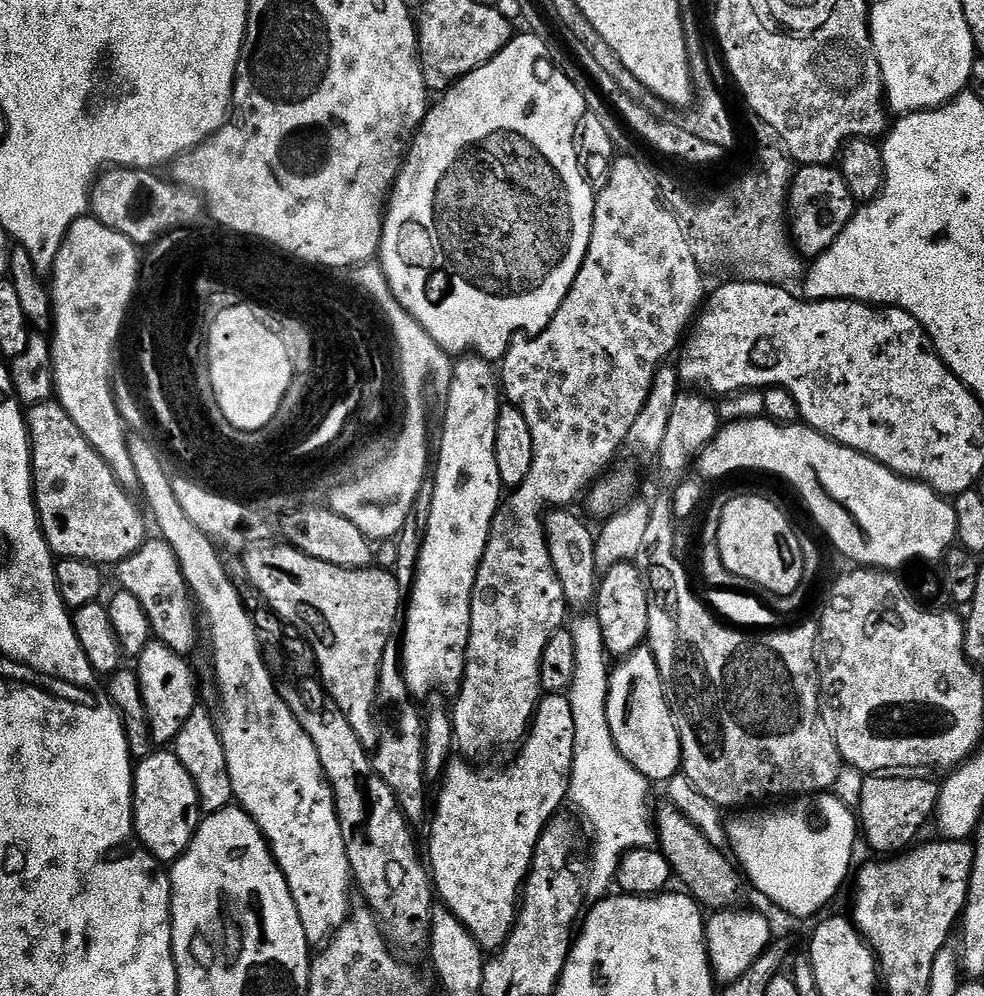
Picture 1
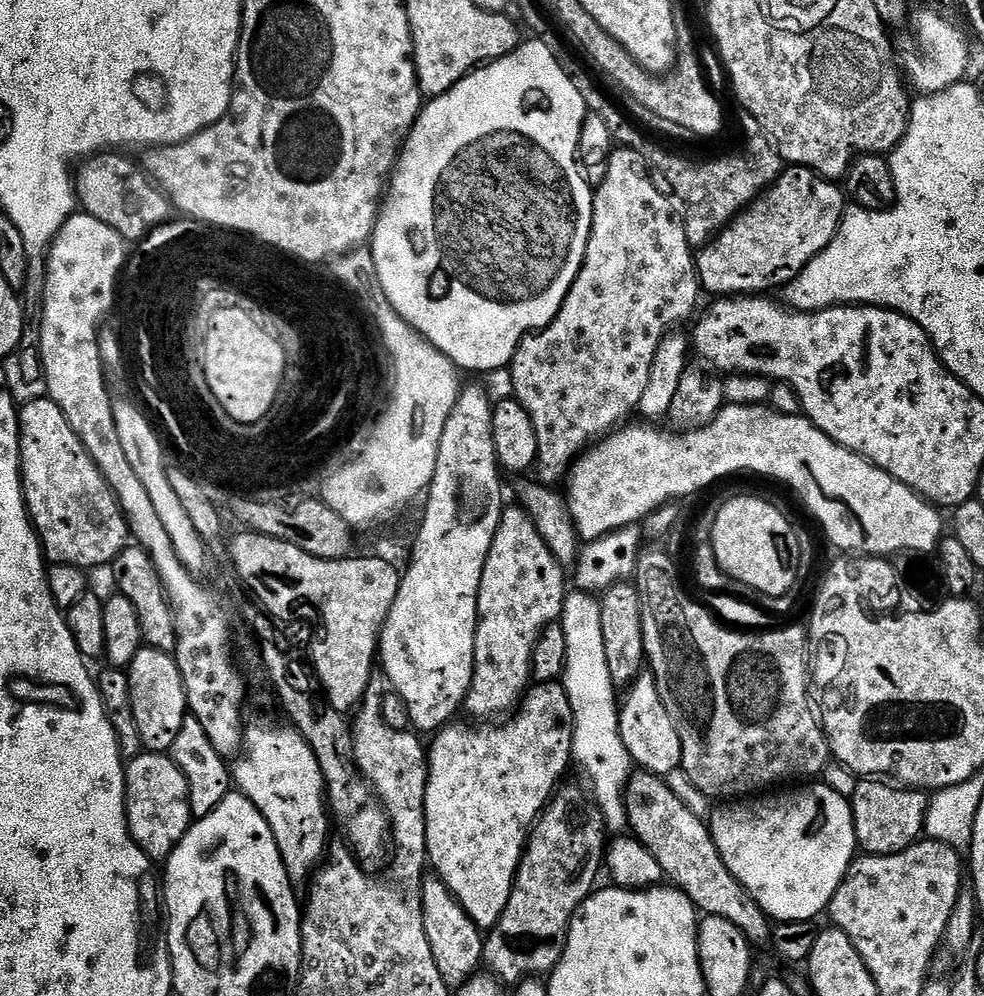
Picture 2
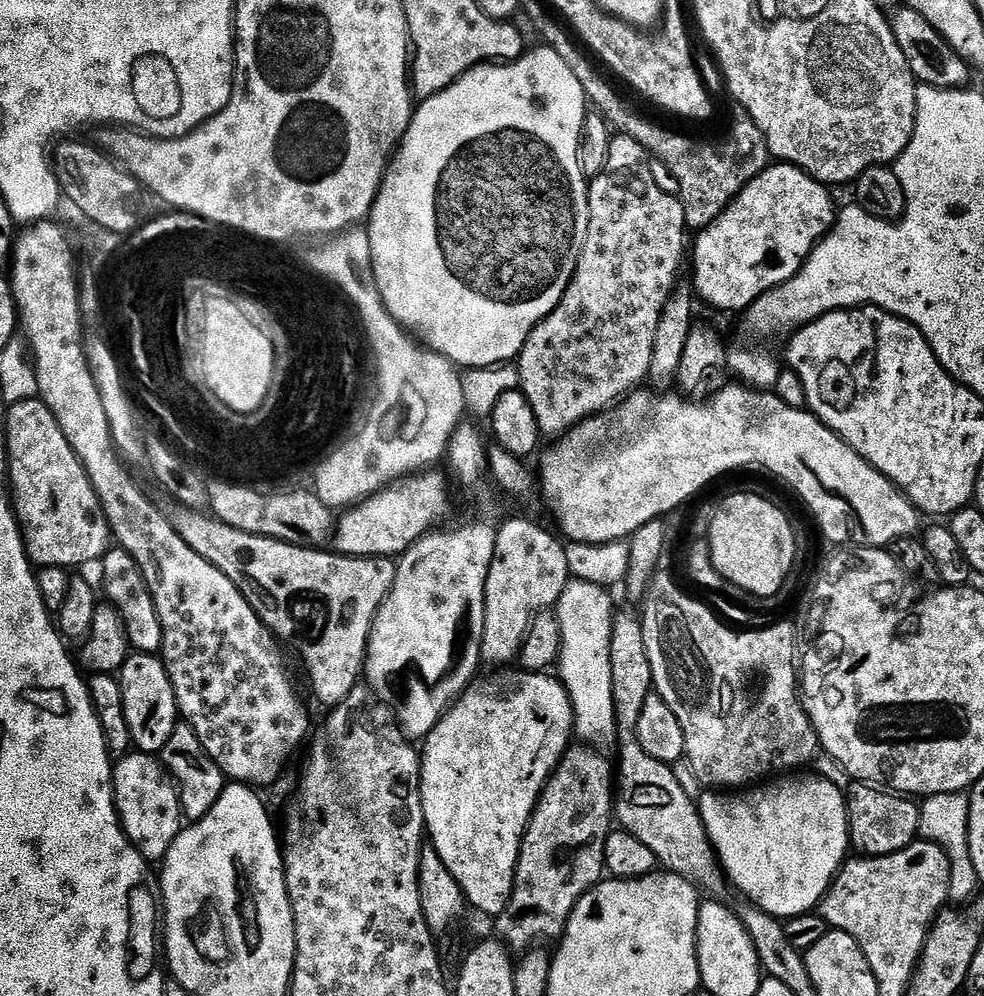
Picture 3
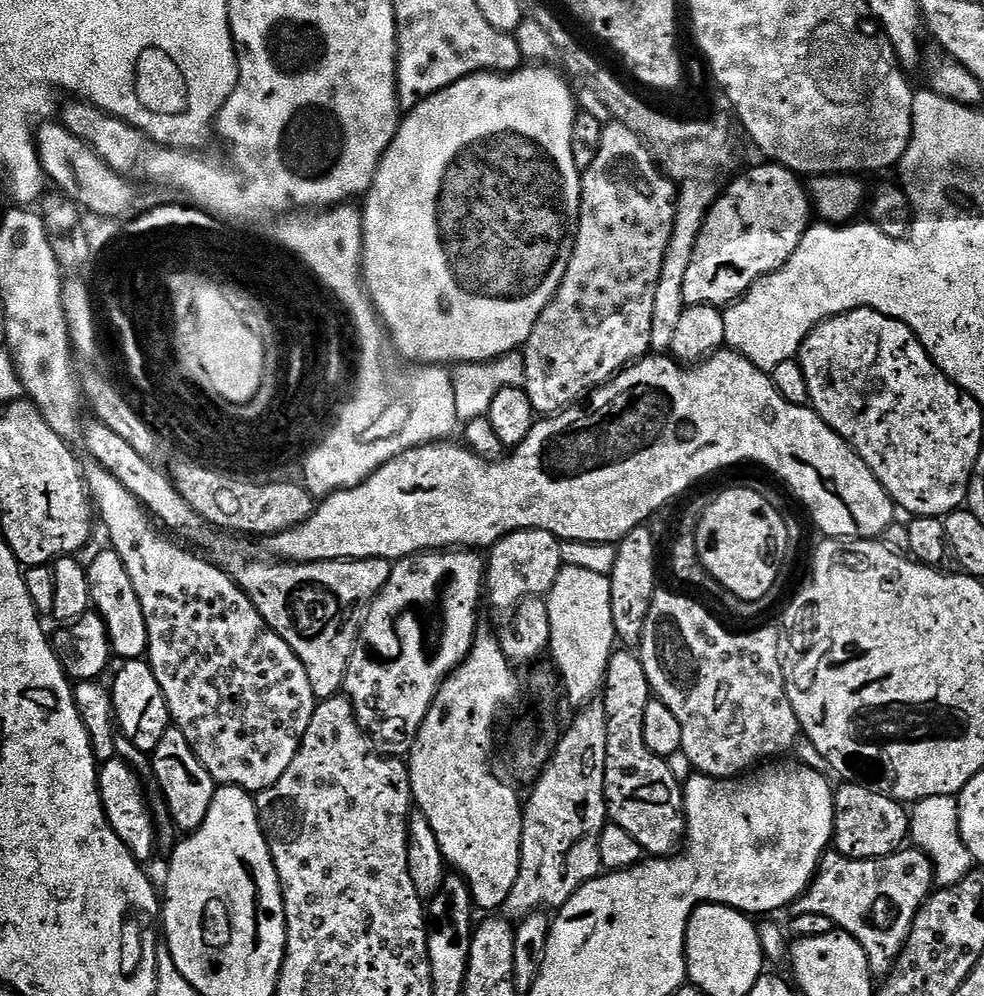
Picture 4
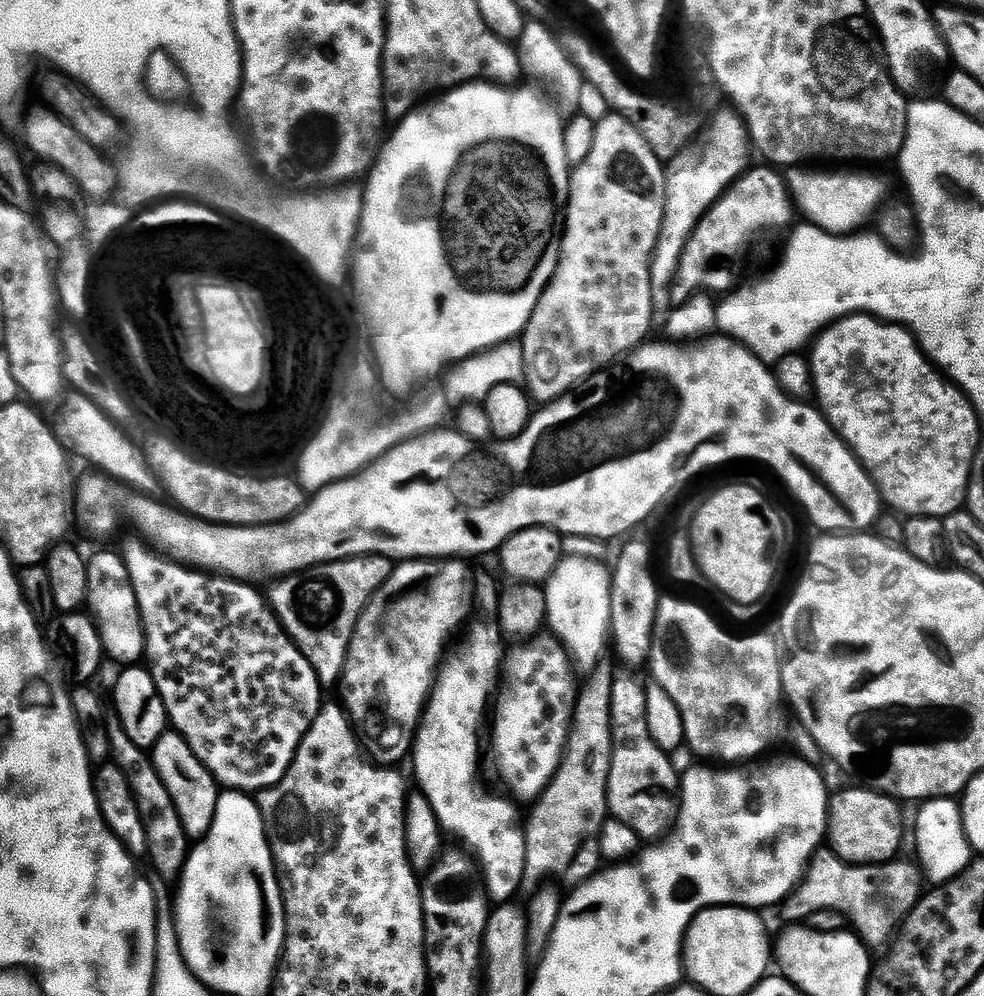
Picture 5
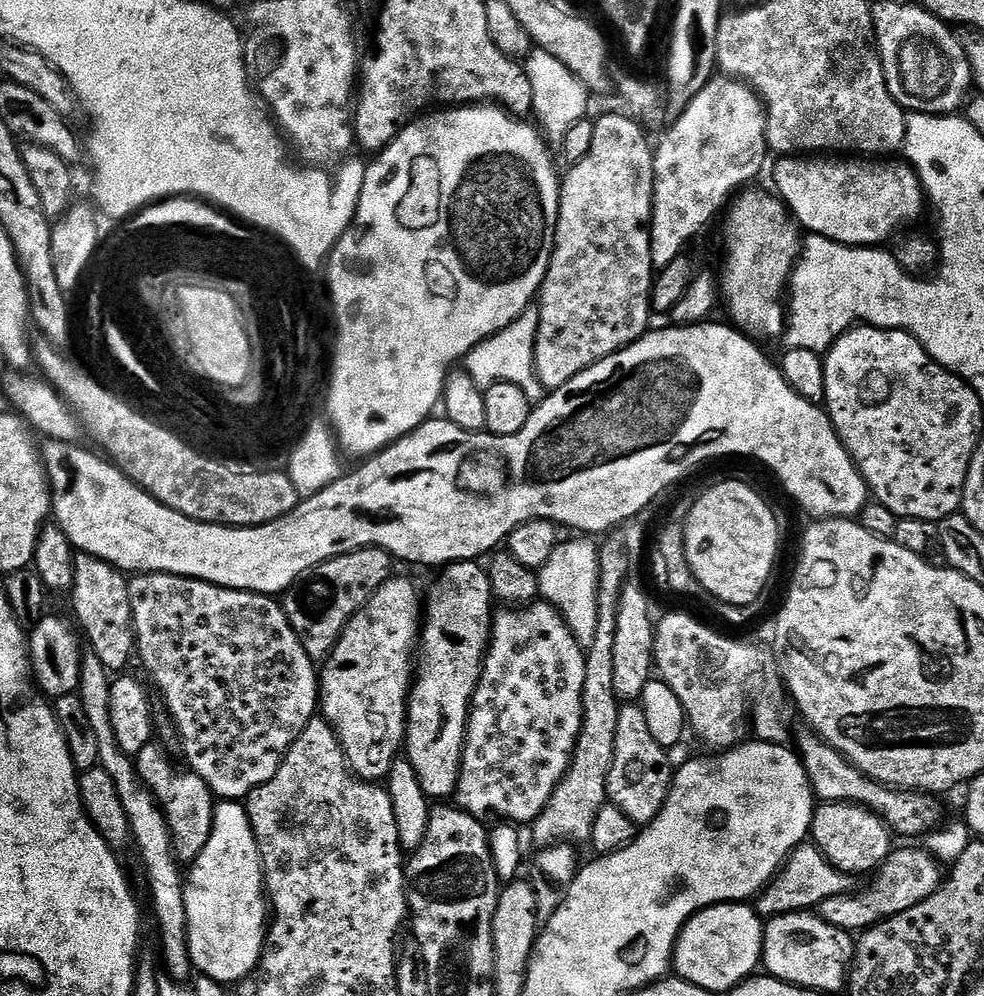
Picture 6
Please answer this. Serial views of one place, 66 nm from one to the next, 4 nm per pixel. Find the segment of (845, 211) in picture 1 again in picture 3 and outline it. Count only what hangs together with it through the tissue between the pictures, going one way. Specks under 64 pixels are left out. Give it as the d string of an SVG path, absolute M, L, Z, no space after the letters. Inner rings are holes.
M783 162L769 163L766 170L762 170L762 174L758 174L758 178L754 178L749 184L733 197L731 201L722 210L722 214L718 214L713 221L708 225L702 227L695 233L696 245L691 245L690 248L690 264L692 260L692 284L696 287L695 295L705 300L712 308L717 308L720 312L740 312L740 314L747 313L748 309L752 307L753 302L757 300L762 294L766 294L771 288L777 288L784 284L790 278L794 278L794 274L798 272L800 267L804 265L808 256L816 249L817 244L824 239L832 230L832 225L838 219L838 204L832 201L829 185L820 183L813 176L808 175L803 168L794 166L793 164L786 164Z

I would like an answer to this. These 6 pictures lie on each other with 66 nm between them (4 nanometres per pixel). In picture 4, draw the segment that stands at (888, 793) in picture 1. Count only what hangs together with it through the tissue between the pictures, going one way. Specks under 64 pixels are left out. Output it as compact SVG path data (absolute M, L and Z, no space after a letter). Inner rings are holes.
M844 782L839 786L841 788L835 789L832 798L836 811L832 831L835 851L851 860L877 860L901 851L910 836L910 816L905 805L901 801L891 800L889 796L883 796L867 784Z

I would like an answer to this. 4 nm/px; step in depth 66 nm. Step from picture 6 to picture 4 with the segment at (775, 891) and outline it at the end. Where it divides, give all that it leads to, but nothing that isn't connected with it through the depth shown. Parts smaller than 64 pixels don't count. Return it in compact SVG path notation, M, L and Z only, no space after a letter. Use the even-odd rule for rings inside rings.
M915 846L877 860L851 860L829 850L820 860L808 889L792 901L790 912L793 917L822 914L822 918L832 920L839 931L847 932L862 945L868 953L869 968L884 978L900 957L918 910L933 891L932 860Z

